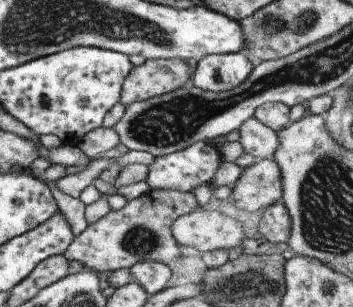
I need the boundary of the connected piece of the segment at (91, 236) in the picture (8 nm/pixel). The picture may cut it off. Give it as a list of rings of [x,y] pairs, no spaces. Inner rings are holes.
[[[148,190],[146,193],[128,200],[124,207],[110,210],[98,221],[88,224],[77,236],[71,239],[63,256],[76,260],[92,272],[114,272],[120,268],[129,268],[136,262],[155,261],[172,262],[180,259],[182,250],[171,234],[170,225],[184,214],[196,210],[196,201],[192,192],[176,190]]]

